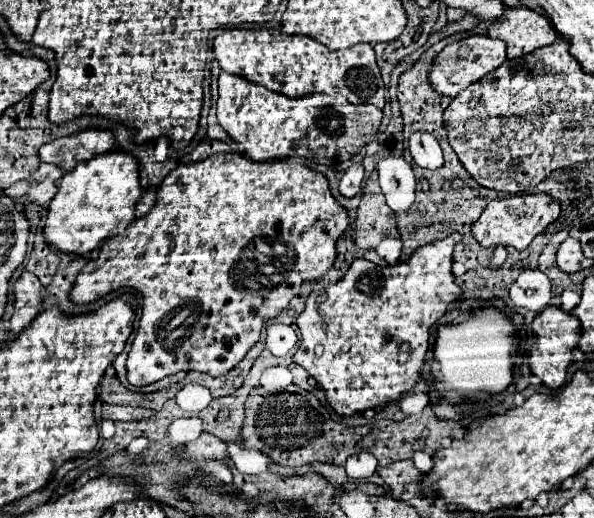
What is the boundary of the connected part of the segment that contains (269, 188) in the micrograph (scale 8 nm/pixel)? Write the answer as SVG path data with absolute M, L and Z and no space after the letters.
M215 153L203 161L179 165L163 179L163 183L157 189L155 207L145 217L135 219L121 235L111 237L99 249L99 257L95 261L89 261L81 269L81 273L77 275L77 281L73 285L73 291L71 291L71 301L89 303L89 301L95 301L97 297L107 295L109 291L113 291L117 287L135 287L137 291L143 293L143 315L141 315L139 329L137 329L135 341L131 345L129 359L127 359L127 379L131 385L141 387L141 385L159 381L165 375L173 375L177 371L201 371L201 373L209 373L209 375L223 375L229 369L233 369L247 355L247 351L259 341L263 325L267 325L271 319L275 319L289 305L289 301L299 293L299 285L305 279L311 279L311 281L321 279L333 267L333 263L337 259L335 243L347 227L349 227L349 213L331 195L329 181L323 173L317 173L303 163L291 163L287 159L251 161L241 153Z

